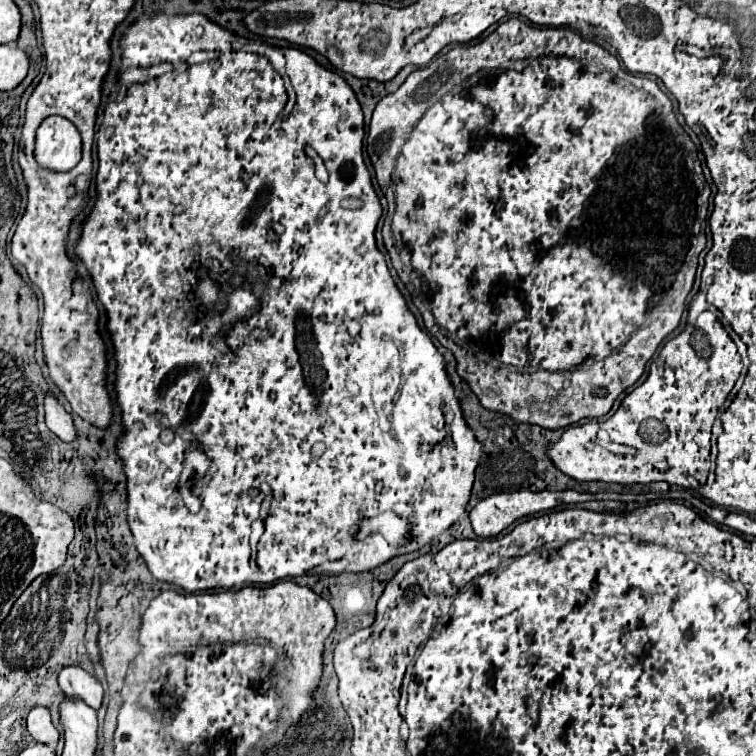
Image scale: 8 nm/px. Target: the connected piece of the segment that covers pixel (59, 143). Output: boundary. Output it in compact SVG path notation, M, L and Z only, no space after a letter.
M52 115L36 131L34 159L50 171L70 171L80 161L80 135L72 121Z

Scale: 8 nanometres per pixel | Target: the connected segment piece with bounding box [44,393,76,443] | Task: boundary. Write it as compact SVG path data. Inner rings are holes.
M50 393L44 395L44 409L46 409L46 425L48 425L48 429L52 433L56 433L62 441L72 443L76 439L76 433L74 433L70 413Z

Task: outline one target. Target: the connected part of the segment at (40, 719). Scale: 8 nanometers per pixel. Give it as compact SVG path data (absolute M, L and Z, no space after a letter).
M34 707L30 711L30 715L28 715L28 731L34 737L34 741L38 741L38 743L46 743L50 747L58 745L60 733L52 725L50 711L46 707Z

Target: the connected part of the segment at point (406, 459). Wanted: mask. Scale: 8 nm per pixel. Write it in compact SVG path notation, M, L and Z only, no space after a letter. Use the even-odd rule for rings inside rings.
M154 13L154 15L142 15L142 17L140 17L140 19L136 19L136 21L134 21L130 27L126 27L126 29L124 29L124 33L120 35L120 70L125 70L126 68L130 67L149 67L152 65L152 63L158 63L158 61L170 61L170 63L174 65L174 71L170 71L170 73L166 73L166 75L160 75L160 77L154 77L154 79L150 79L150 81L146 81L146 83L132 83L132 85L128 87L128 91L126 91L126 97L124 97L120 103L114 103L112 107L106 107L106 109L104 109L104 121L102 121L102 125L100 125L100 129L98 129L98 161L100 161L100 167L98 167L98 173L96 173L96 201L94 201L94 207L90 209L90 213L88 213L86 221L84 221L84 223L80 223L80 241L78 241L78 247L76 247L76 253L78 253L80 261L84 263L84 267L88 269L88 273L90 273L90 277L92 277L92 283L94 283L94 287L96 287L98 299L100 299L100 303L102 303L102 305L104 305L104 309L106 309L106 329L108 329L108 333L110 333L110 339L112 339L112 343L114 343L114 357L116 357L116 379L118 379L118 405L120 405L120 409L122 409L122 423L124 423L124 429L126 429L126 431L124 431L124 433L118 437L118 443L116 443L116 453L118 453L118 457L122 459L122 471L124 471L124 475L126 475L126 515L128 515L128 525L130 525L130 531L132 531L132 535L134 535L134 545L136 545L138 553L142 555L142 559L146 561L146 567L148 567L148 571L152 573L152 577L154 577L154 579L158 579L158 581L166 581L166 583L170 583L170 585L176 585L176 587L182 587L186 593L198 593L198 591L206 591L206 589L218 589L218 587L226 587L226 589L228 589L228 587L238 587L238 585L244 585L244 583L250 583L250 581L254 581L254 583L272 583L272 581L276 581L276 579L282 579L282 577L298 577L298 575L304 575L306 571L310 571L310 569L314 569L314 567L322 565L324 561L336 561L336 559L348 559L348 573L364 573L364 571L370 571L370 569L374 569L374 567L378 567L378 565L382 565L382 563L390 561L390 559L392 559L392 557L396 557L396 555L402 555L402 549L398 549L398 547L390 545L390 543L388 543L388 541L386 541L386 539L384 539L384 537L382 537L382 535L378 532L374 532L371 535L368 535L362 541L358 541L358 539L356 539L356 535L358 535L358 531L360 531L362 517L376 517L376 515L384 513L386 509L392 509L392 511L394 511L398 517L402 517L402 519L406 519L408 523L412 523L412 525L414 525L414 527L410 527L406 538L407 541L409 541L412 536L414 541L417 541L421 547L431 543L443 531L448 529L448 527L452 527L456 521L460 521L460 517L462 517L462 513L464 513L464 509L466 509L466 505L468 505L468 499L470 499L472 487L474 487L474 471L476 471L476 467L478 467L478 463L480 463L480 459L482 459L484 445L482 445L482 443L476 439L476 435L474 435L474 429L470 429L470 425L468 425L468 423L466 423L466 419L464 419L464 413L462 413L462 407L460 407L460 399L456 397L456 393L454 393L454 385L450 383L450 377L448 377L448 371L446 371L446 359L444 359L444 355L440 355L440 353L438 353L438 349L434 347L434 343L430 341L430 337L428 337L428 335L426 335L426 333L424 333L424 331L418 327L418 323L416 323L416 317L410 313L410 309L408 309L408 305L406 305L406 299L404 299L404 295L398 291L398 287L396 287L394 279L392 279L392 277L390 277L390 273L388 273L388 267L386 267L384 255L382 255L382 253L378 251L378 247L376 247L374 233L376 233L378 219L380 219L380 215L382 215L382 205L380 205L380 199L378 199L378 195L376 195L376 191L374 191L374 185L372 185L370 173L368 173L368 169L366 169L366 163L364 163L364 157L362 157L362 139L364 139L364 113L362 113L362 109L360 109L360 103L358 103L358 99L356 99L356 95L354 95L352 87L346 83L346 79L344 79L342 75L338 75L338 73L334 73L334 71L330 71L330 69L326 69L326 67L322 67L318 61L314 61L310 55L306 55L306 53L304 53L304 51L299 48L276 47L262 41L257 41L256 43L256 41L250 41L244 37L238 37L236 33L232 33L232 31L228 31L226 27L222 27L222 25L214 23L212 19L208 19L208 17L206 17L206 15L202 15L202 13L184 13L184 15ZM234 41L246 42L249 48L243 51L232 51L232 43L234 43ZM198 49L204 49L204 51L216 51L216 53L218 53L218 57L216 57L216 59L212 59L212 61L198 63L198 65L190 65L190 63L186 63L186 57L188 57L192 51L198 51ZM234 247L238 247L238 249L240 249L240 259L244 259L244 261L248 261L248 263L254 263L254 265L258 265L258 267L250 267L250 271L240 271L240 269L238 269L238 263L232 263L232 265L230 265L230 261L228 261L228 253L230 253L230 249L234 249ZM196 263L204 263L206 267L210 267L210 273L212 273L212 275L216 275L218 271L232 271L232 275L230 275L232 283L228 285L228 291L232 291L234 287L238 287L230 295L226 295L229 305L227 310L219 316L223 323L221 328L222 333L213 339L213 343L217 350L223 353L228 353L230 351L230 348L226 343L230 331L237 322L244 319L248 312L255 313L258 311L262 302L260 299L255 298L254 295L256 295L256 297L264 297L264 307L262 307L262 311L260 311L258 315L250 317L248 321L244 321L244 323L238 323L238 325L234 327L234 331L232 331L232 335L230 335L230 347L232 347L232 355L220 355L220 353L218 353L218 351L212 347L212 343L210 343L212 335L216 335L216 333L218 333L218 329L220 329L220 323L218 323L218 321L212 321L212 323L208 323L208 327L204 329L204 333L202 333L202 337L200 337L200 339L190 339L190 337L188 337L188 334L192 338L199 337L201 330L197 328L204 328L206 323L214 316L214 312L207 308L204 317L188 328L188 325L192 323L192 309L198 305L198 301L194 301L194 299L190 297L190 291L194 291L194 289L196 289L196 273L194 273L194 267L196 267ZM266 269L272 269L272 271L274 271L278 277L282 277L282 279L284 279L284 283L282 283L281 278L275 277L273 275L269 277L269 287L274 289L280 288L280 291L272 291L272 289L268 289L268 287L266 287L266 283L264 283L264 273L266 273ZM244 281L250 281L250 283L252 283L252 289L247 289L247 283L242 285ZM352 321L360 323L360 327L362 327L362 329L360 329L360 333L358 333L356 337L352 337L352 335L348 333L348 325L350 325ZM252 327L268 329L272 335L268 335L269 333L267 330L255 329L251 332L250 336L254 336L257 339L248 339L248 331L250 331ZM446 407L450 407L450 411L454 413L454 419L452 419L452 421L446 421L446 413L444 413L444 409L446 409ZM166 429L174 433L174 441L172 441L172 443L162 443L162 441L160 441L160 433L162 433L162 431L166 431ZM180 429L188 429L188 431L190 431L190 433L192 433L192 435L194 435L194 437L200 441L200 447L202 447L204 455L206 455L206 457L212 461L212 463L210 463L210 473L198 481L198 499L202 501L202 507L200 507L200 511L198 511L198 513L190 513L188 508L185 506L182 497L178 495L178 491L176 491L176 483L178 483L178 477L180 477L180 471L182 471L182 463L184 463L184 451L186 451L186 447L184 447L184 441L182 441L182 437L180 437ZM380 479L384 481L384 489L382 489L382 493L376 493L376 491L374 491L374 487L376 487L376 481L380 481ZM264 481L266 481L266 483L270 485L270 489L272 489L272 499L270 499L272 503L270 503L270 515L268 515L268 519L264 519L264 533L261 536L257 546L258 552L256 561L258 563L258 575L254 575L254 571L252 571L252 569L250 569L250 565L248 565L248 561L250 561L250 547L248 547L248 537L250 537L250 523L252 523L252 519L258 519L258 517L260 517L260 505L262 505L262 501L264 501L264 493L260 491L260 485L262 485ZM428 497L434 497L434 503L436 503L434 507L430 507L430 505L428 505L428 503L430 503L430 499L428 499Z

